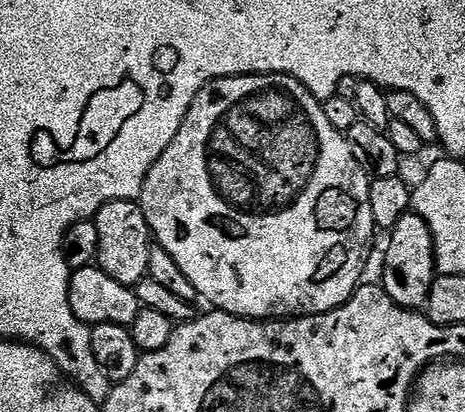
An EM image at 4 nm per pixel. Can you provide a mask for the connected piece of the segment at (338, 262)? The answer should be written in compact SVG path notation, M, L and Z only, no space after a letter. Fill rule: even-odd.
M234 75L224 79L214 79L207 83L193 97L193 105L189 105L189 113L169 149L154 165L145 177L143 191L137 200L143 209L143 216L153 236L154 242L173 257L177 269L185 273L187 280L193 285L196 296L201 300L208 299L210 306L216 311L227 311L238 315L241 319L257 319L260 321L282 321L288 317L300 315L320 315L340 307L360 286L359 274L363 271L363 254L367 251L367 242L377 235L373 221L373 208L369 205L369 189L371 179L357 165L353 153L346 149L331 151L331 147L342 148L345 143L344 132L329 125L329 117L325 117L323 103L313 98L297 80L288 75Z

